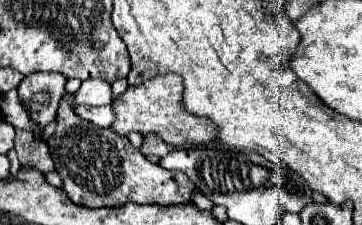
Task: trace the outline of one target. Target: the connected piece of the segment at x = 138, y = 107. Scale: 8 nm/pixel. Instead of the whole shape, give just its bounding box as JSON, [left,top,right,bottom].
[111,73,217,147]

